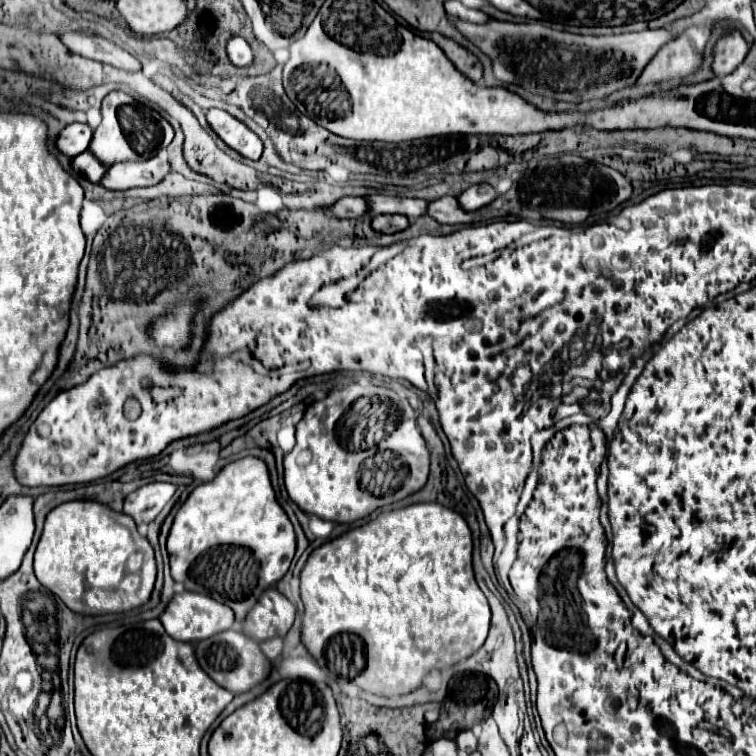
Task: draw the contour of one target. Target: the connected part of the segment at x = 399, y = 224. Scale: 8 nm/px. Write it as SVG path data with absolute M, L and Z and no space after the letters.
M375 215L371 219L371 225L381 233L397 233L409 227L409 219L403 215Z

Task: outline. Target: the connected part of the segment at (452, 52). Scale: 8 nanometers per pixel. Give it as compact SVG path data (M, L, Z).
M425 33L427 39L431 39L433 43L437 43L443 53L447 55L447 59L467 77L471 79L473 83L479 83L481 81L481 75L483 75L483 67L479 63L479 59L475 55L471 55L469 51L465 51L463 47L459 47L455 41L439 35L439 33Z

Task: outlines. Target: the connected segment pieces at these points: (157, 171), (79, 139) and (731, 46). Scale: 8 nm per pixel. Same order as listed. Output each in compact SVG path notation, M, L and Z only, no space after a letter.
M157 155L145 161L115 163L111 165L109 173L105 173L105 181L101 181L101 185L117 191L131 189L131 187L151 187L163 181L169 171L171 171L169 161L163 161Z
M71 123L61 131L57 139L57 147L61 153L69 157L77 157L79 153L89 149L91 137L93 137L93 129L87 123Z
M733 31L729 35L725 35L715 49L715 63L713 63L713 71L723 77L733 73L747 57L747 41L743 39L741 33Z

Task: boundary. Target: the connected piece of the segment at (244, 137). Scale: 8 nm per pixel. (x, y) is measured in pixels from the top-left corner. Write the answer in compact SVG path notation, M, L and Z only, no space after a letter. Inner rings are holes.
M209 109L207 121L213 127L213 131L237 153L241 153L247 159L257 161L263 153L263 141L253 133L243 121L229 115L223 109Z

